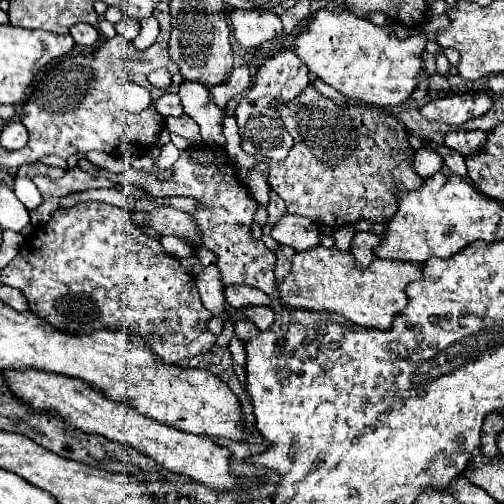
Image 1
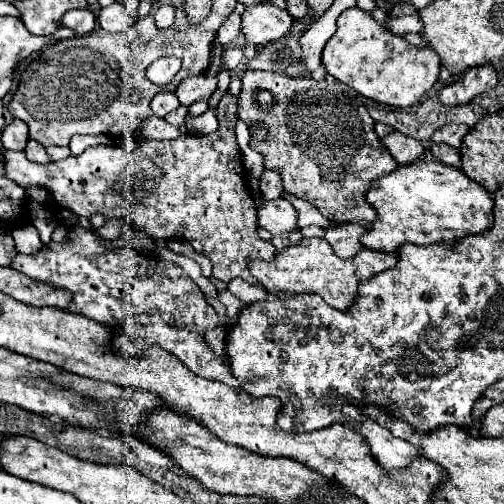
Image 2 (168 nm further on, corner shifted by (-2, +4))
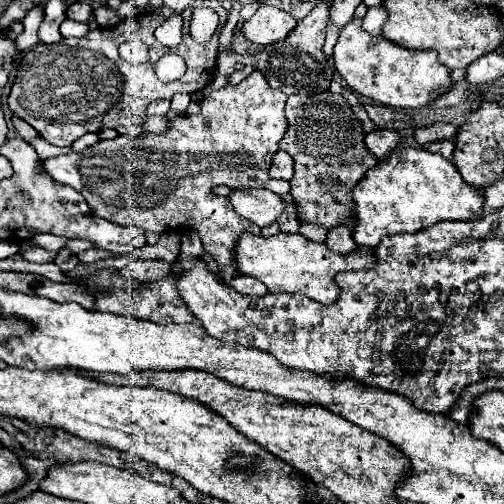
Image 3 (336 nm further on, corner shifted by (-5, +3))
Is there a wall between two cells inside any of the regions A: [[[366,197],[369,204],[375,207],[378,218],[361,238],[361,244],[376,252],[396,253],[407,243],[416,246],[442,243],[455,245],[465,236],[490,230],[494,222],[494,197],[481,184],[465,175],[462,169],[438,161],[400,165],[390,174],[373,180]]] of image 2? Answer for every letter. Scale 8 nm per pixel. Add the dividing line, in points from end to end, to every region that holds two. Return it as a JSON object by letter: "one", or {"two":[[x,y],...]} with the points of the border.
{"A":"one"}

